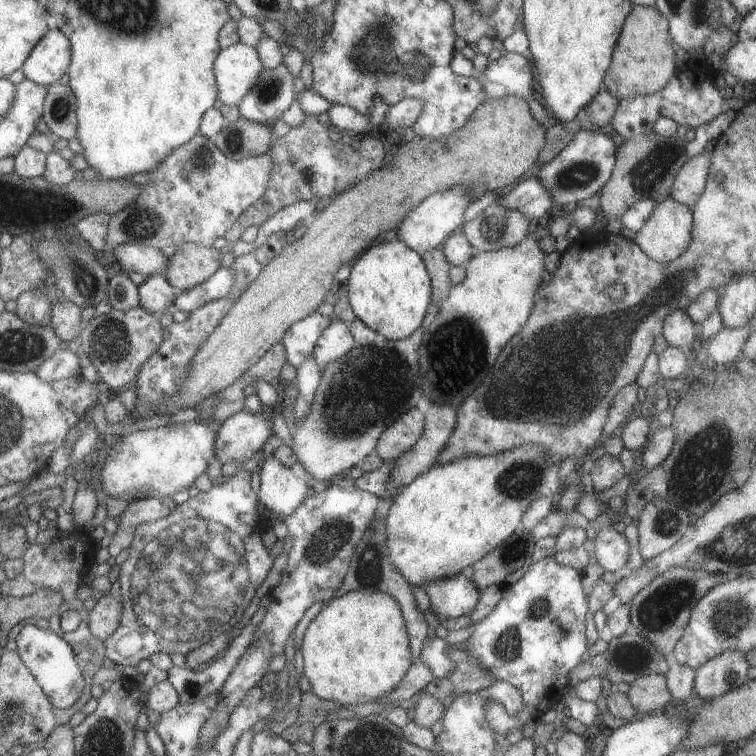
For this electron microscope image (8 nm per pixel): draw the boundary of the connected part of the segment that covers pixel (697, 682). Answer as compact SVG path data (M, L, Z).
M724 651L695 670L693 693L707 701L724 696L747 681L749 667L743 652Z

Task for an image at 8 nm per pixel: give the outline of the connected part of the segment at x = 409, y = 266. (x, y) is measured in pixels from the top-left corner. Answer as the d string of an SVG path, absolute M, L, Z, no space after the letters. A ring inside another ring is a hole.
M394 239L391 241L384 241L381 243L375 243L372 247L360 255L355 261L352 262L351 273L345 282L348 286L348 300L350 303L350 308L352 308L354 314L356 315L356 320L349 323L349 333L351 337L355 340L356 347L370 346L377 343L376 340L382 340L378 338L378 334L382 334L384 338L390 340L400 340L405 339L407 336L410 336L417 328L421 327L422 320L426 313L432 309L431 302L431 278L426 270L424 261L422 260L421 254L408 248L402 239Z

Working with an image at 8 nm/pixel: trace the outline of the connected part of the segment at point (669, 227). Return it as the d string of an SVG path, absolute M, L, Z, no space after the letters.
M668 197L654 209L633 240L655 261L667 263L678 258L691 241L693 209Z

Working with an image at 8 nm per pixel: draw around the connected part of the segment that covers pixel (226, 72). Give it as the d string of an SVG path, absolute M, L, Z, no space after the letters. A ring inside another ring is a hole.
M240 42L222 51L215 70L223 104L240 105L253 92L266 68L258 47Z

